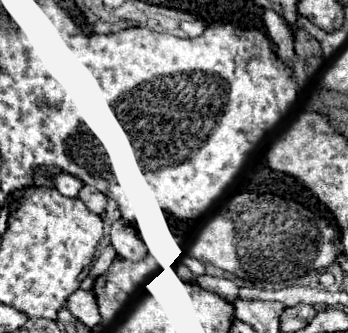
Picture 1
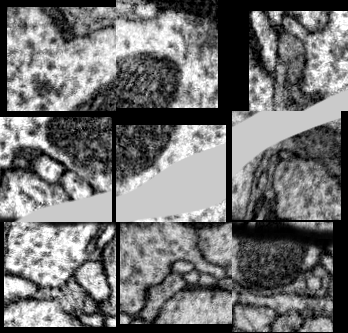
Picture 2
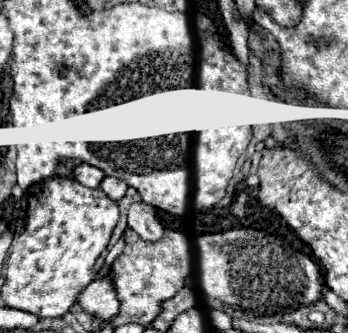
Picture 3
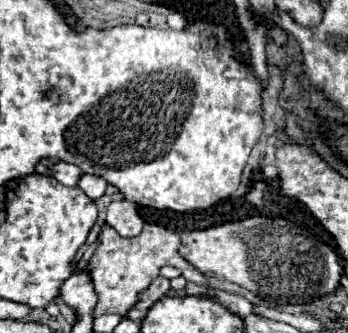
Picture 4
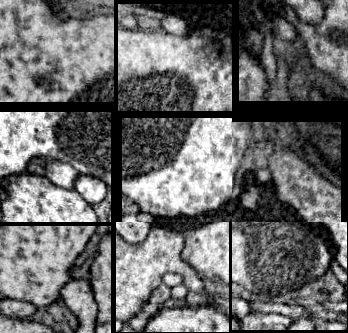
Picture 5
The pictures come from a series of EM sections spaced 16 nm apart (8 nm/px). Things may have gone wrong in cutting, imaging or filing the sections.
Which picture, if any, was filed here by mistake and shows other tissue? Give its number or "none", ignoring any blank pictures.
none

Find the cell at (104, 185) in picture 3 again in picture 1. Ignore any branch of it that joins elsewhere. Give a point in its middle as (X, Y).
(95, 202)

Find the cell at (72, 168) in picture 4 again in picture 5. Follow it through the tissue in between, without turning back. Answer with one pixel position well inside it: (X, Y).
(62, 174)

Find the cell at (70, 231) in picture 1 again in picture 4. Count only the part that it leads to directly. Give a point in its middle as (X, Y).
(47, 224)

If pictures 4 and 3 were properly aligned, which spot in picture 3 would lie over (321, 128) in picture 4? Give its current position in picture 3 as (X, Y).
(309, 130)

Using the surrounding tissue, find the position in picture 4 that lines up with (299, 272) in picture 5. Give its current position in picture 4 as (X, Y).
(309, 285)

